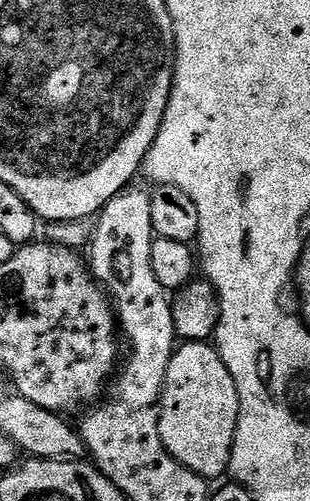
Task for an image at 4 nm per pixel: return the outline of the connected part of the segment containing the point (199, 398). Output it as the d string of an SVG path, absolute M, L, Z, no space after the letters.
M186 341L175 350L168 365L160 410L160 437L170 456L207 481L221 480L221 475L225 476L230 466L234 434L238 428L238 394L236 381L232 381L232 373L228 373L228 365L224 365L217 346L206 341Z

